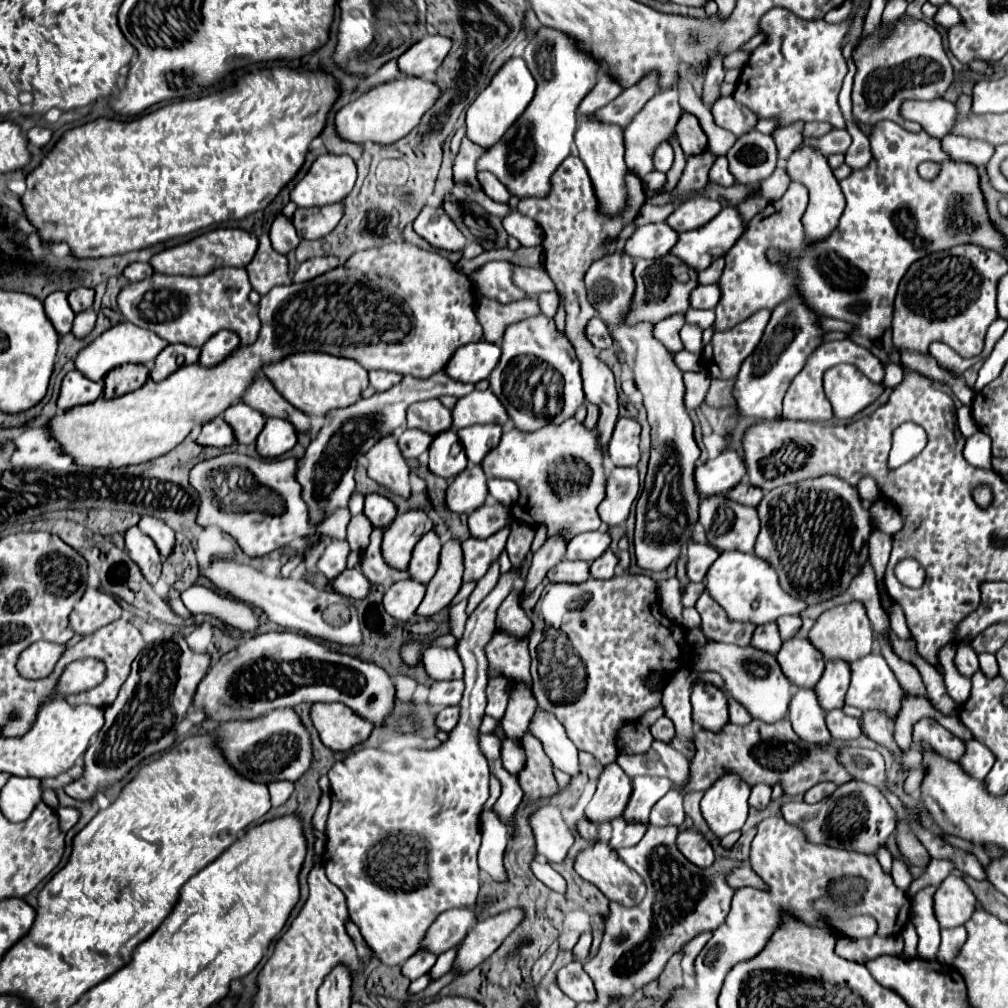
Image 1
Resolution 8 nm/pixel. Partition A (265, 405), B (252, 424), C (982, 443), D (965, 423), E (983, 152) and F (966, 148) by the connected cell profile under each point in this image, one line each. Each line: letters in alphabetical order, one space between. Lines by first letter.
A
B
C
D
E F

